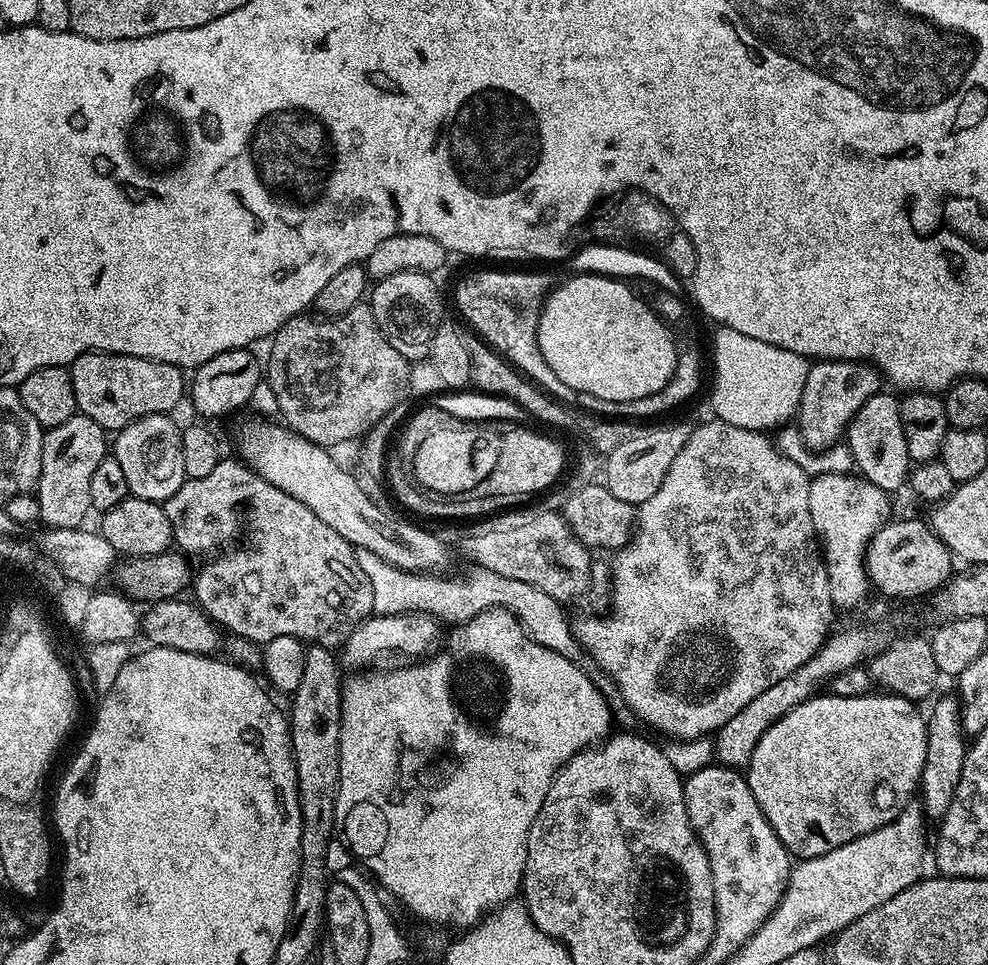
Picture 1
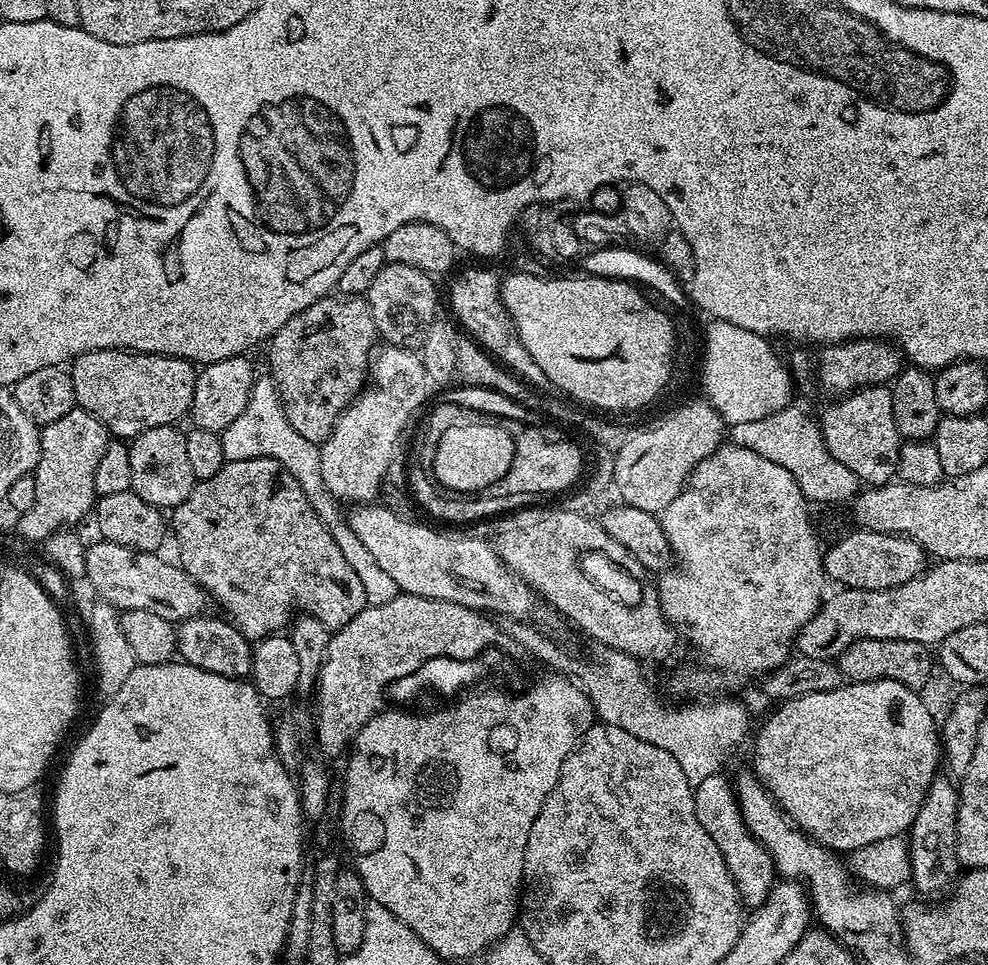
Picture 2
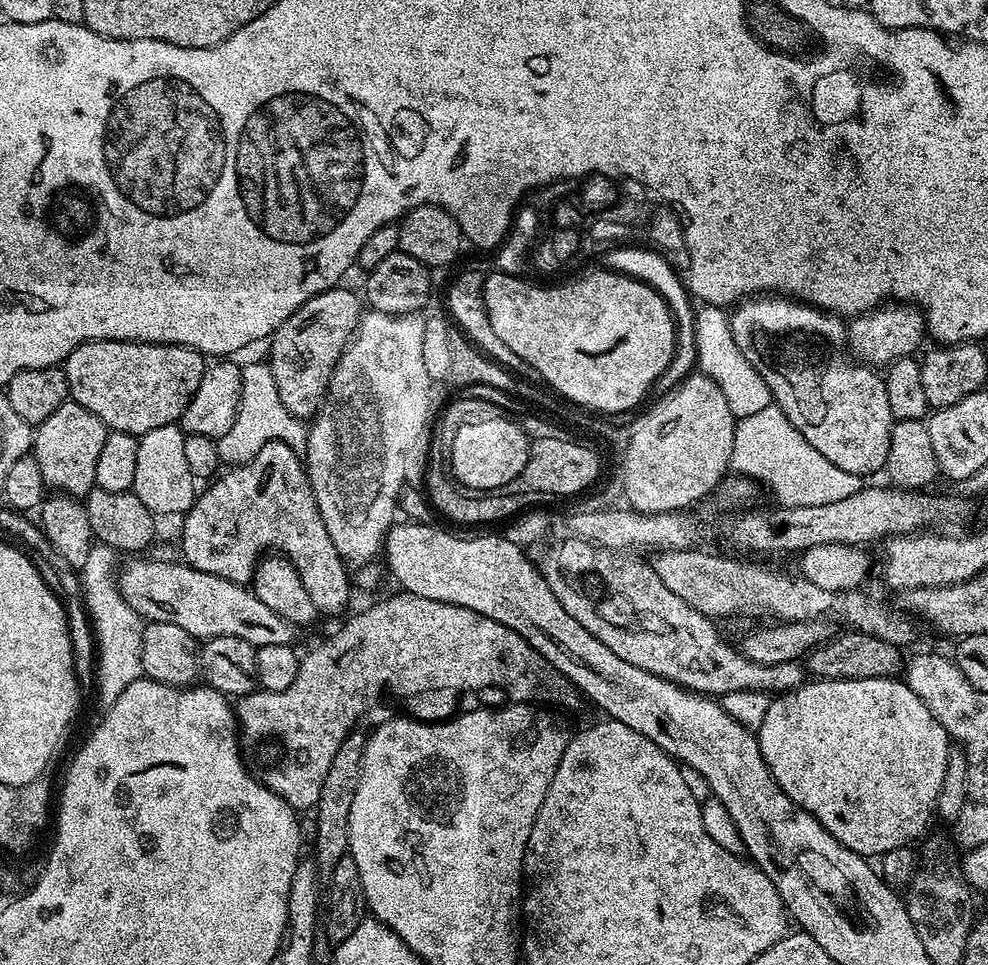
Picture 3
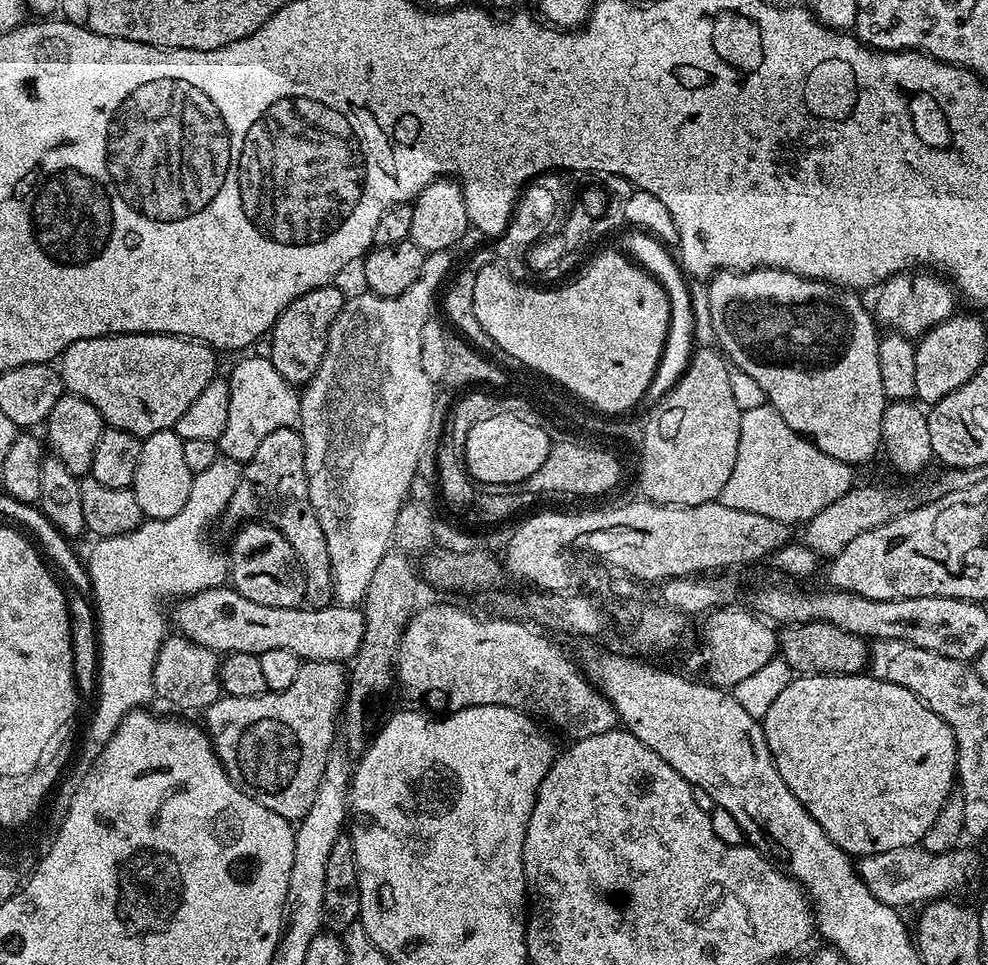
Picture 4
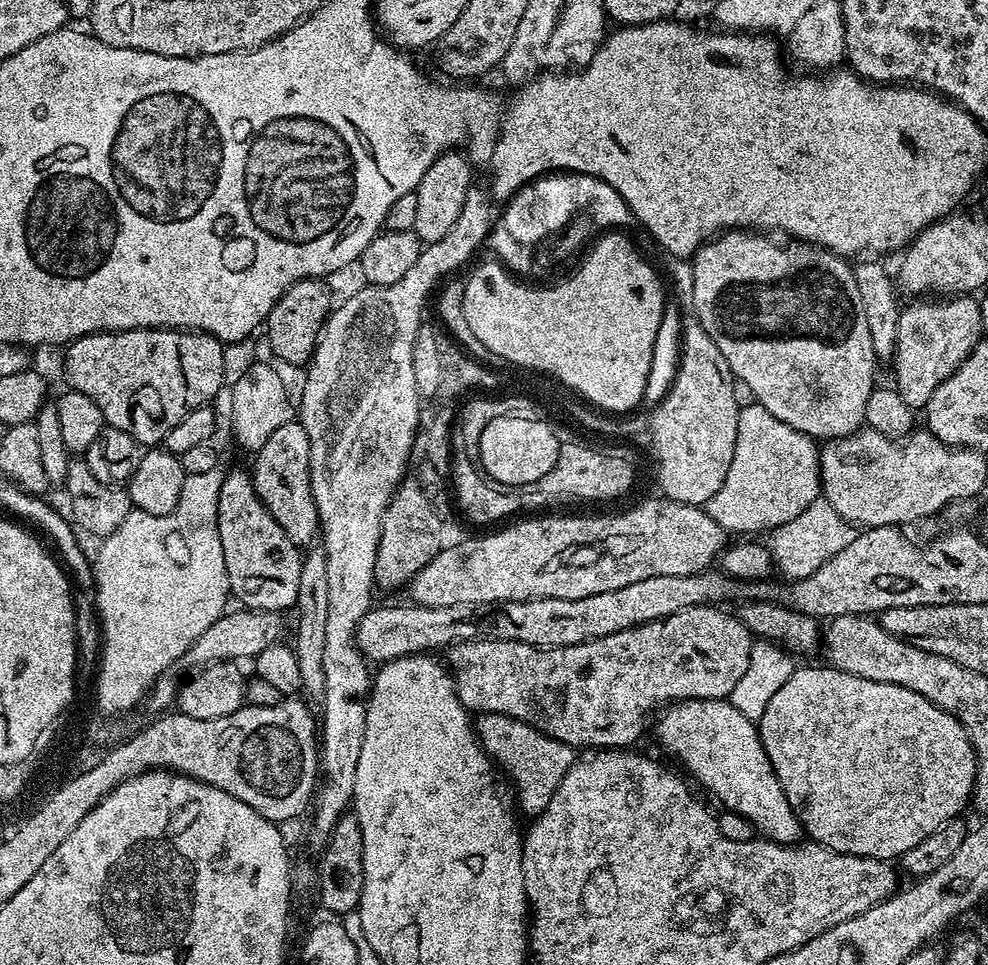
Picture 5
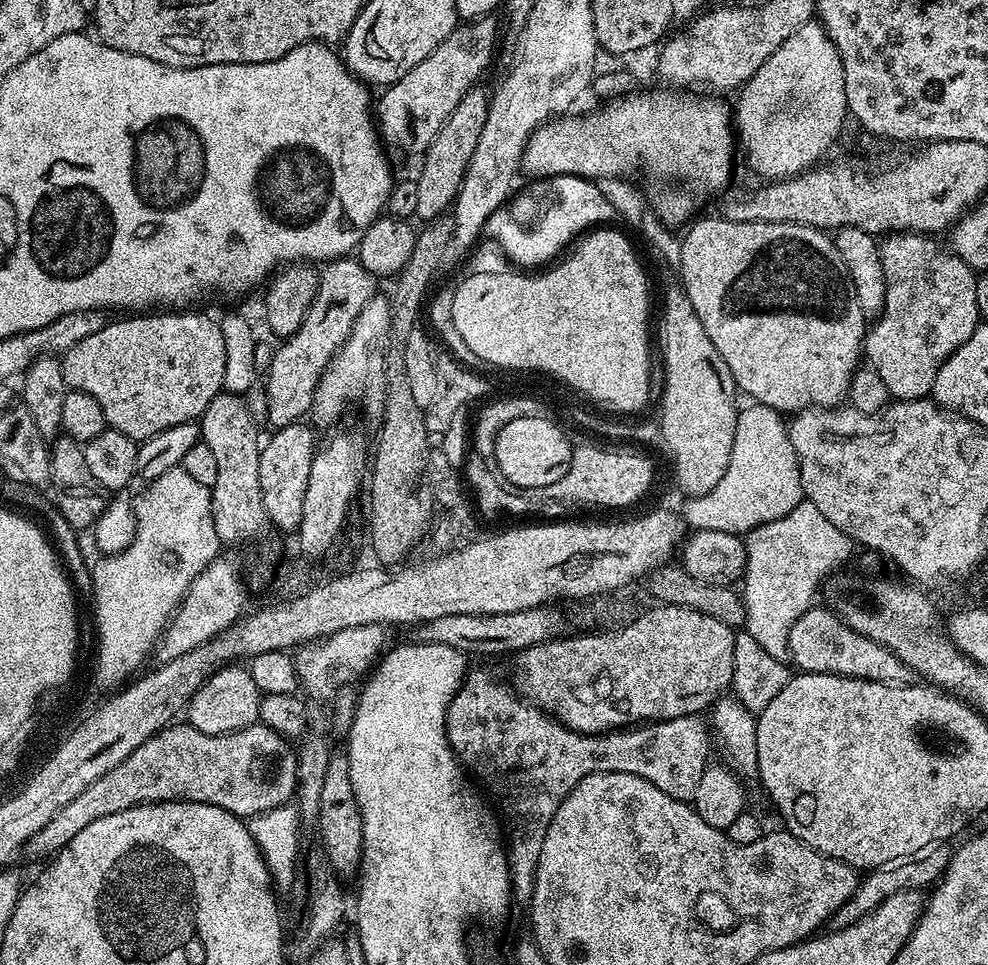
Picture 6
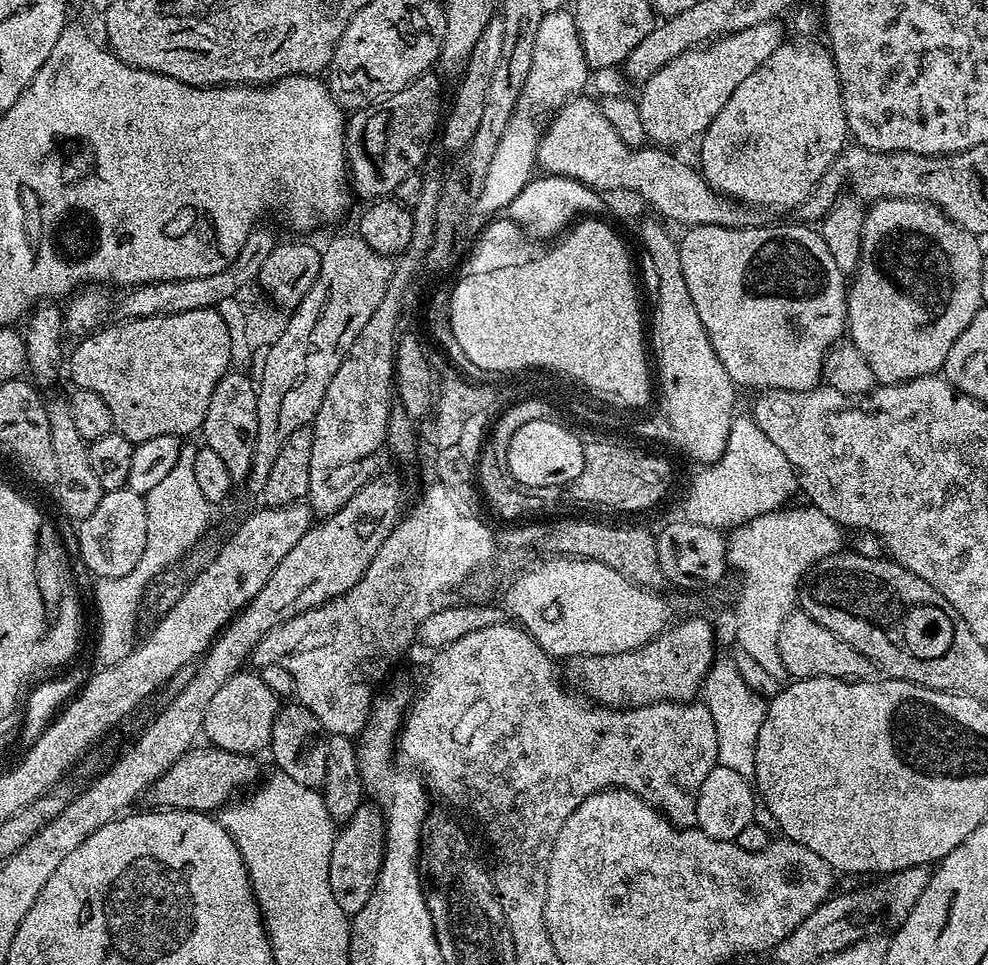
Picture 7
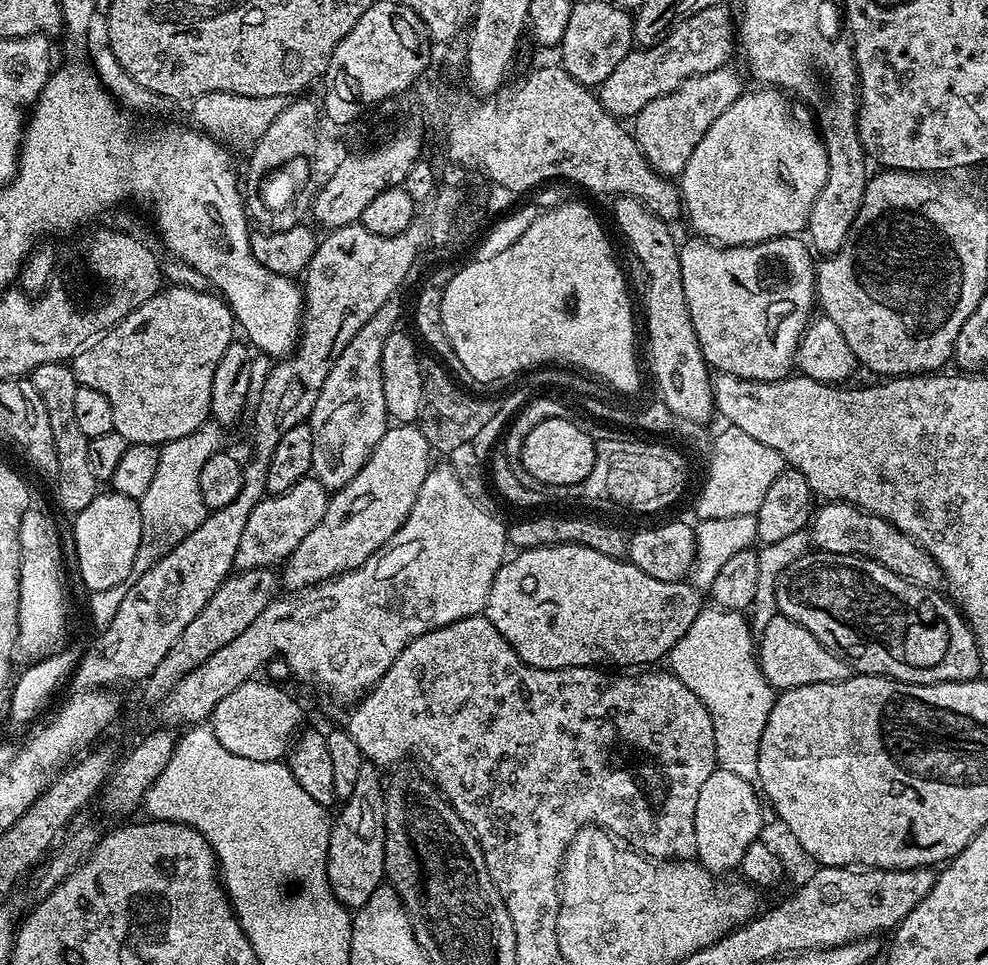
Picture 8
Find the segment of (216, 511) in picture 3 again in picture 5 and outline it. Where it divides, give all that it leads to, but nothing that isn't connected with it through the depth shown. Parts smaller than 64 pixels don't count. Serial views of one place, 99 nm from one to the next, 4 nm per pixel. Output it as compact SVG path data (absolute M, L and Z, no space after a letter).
M293 418L286 426L271 429L263 440L264 445L250 467L254 490L266 510L270 510L274 522L282 526L297 546L311 545L320 532L320 515L310 486L310 438L306 438L299 419Z

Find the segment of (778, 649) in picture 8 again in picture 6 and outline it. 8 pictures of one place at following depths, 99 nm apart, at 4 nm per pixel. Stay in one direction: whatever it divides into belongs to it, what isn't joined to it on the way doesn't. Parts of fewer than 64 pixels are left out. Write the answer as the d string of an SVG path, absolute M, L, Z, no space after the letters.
M813 606L808 609L790 630L788 649L792 655L791 663L797 664L800 672L817 672L818 674L834 674L835 676L849 676L855 680L873 680L879 684L899 684L907 686L913 683L914 673L907 668L885 644L874 642L858 630L850 630L827 607Z

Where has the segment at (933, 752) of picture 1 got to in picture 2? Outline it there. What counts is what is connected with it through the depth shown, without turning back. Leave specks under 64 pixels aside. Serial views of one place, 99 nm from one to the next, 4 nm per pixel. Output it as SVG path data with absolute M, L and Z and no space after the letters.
M938 774L930 782L926 798L922 798L922 806L918 806L918 818L914 818L911 828L906 833L912 866L910 884L924 895L921 897L943 897L952 891L961 875L962 865L958 858L959 805L959 787L947 775Z

